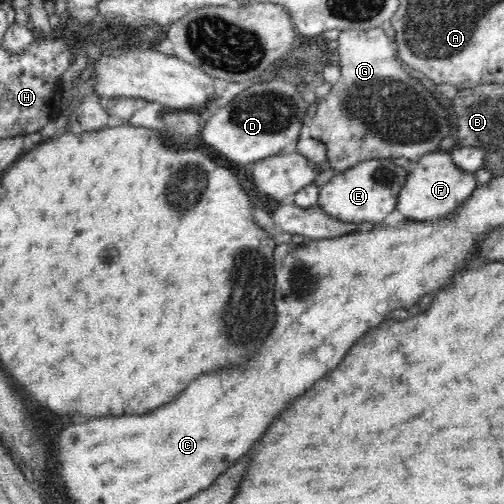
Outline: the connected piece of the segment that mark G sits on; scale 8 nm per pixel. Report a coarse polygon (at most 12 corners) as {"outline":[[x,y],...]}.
{"outline":[[380,26],[340,31],[310,138],[339,173],[439,150],[448,113]]}

